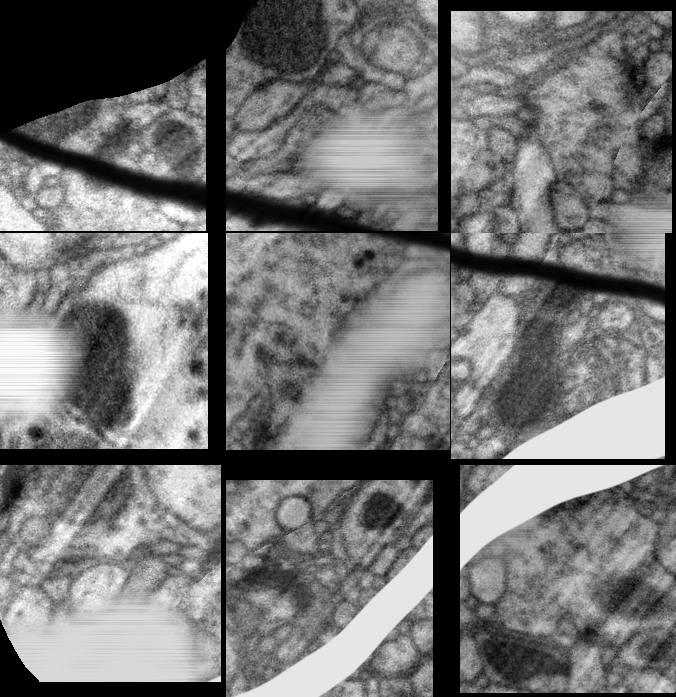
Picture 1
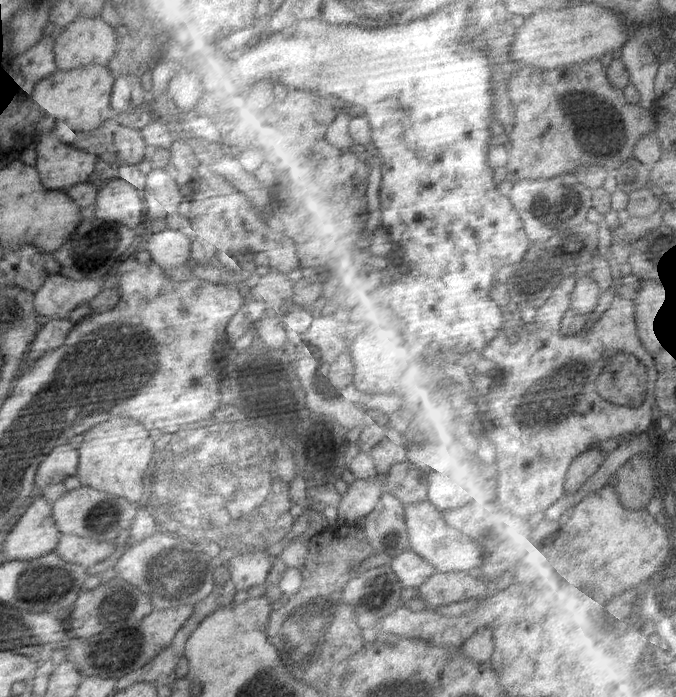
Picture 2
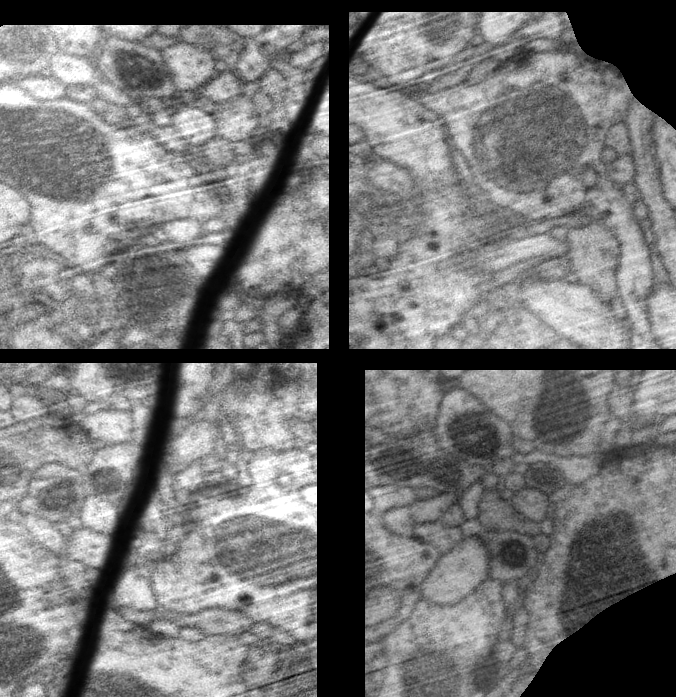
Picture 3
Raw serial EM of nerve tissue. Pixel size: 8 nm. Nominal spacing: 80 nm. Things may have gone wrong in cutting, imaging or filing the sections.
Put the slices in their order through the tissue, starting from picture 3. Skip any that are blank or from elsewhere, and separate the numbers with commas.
3, 2, 1

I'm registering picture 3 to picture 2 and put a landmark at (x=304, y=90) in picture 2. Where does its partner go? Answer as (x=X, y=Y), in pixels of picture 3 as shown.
(x=382, y=162)

